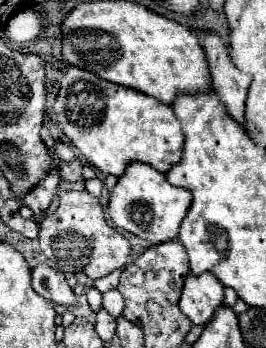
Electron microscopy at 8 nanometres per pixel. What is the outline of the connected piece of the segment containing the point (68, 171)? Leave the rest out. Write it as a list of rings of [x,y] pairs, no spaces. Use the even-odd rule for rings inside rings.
[[[75,159],[75,161],[71,161],[71,163],[61,163],[61,175],[63,175],[63,179],[67,179],[67,181],[71,181],[71,183],[75,183],[75,181],[83,181],[83,165],[81,165],[81,161],[79,159]]]

